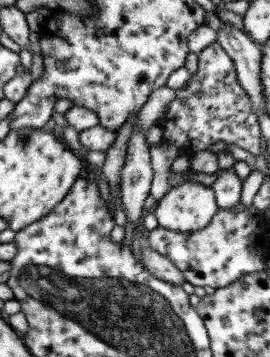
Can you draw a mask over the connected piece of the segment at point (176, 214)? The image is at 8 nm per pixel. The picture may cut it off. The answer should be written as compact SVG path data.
M186 181L164 194L152 212L159 226L176 232L192 232L206 228L218 209L211 187Z

